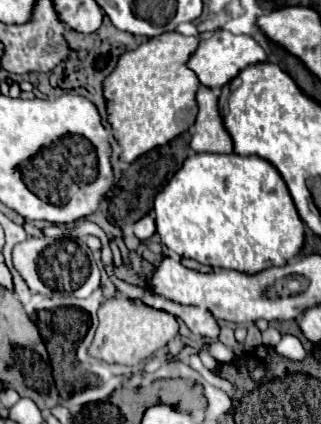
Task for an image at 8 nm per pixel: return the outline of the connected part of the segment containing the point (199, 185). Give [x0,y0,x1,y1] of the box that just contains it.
[154,153,304,273]

